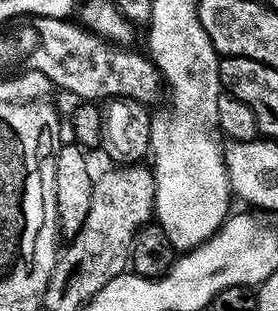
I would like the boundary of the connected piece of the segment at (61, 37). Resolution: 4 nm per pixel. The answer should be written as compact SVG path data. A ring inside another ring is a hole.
M35 16L30 23L39 35L39 44L26 58L26 67L30 70L43 72L52 80L56 89L63 89L83 102L103 102L108 99L136 100L148 106L154 106L159 100L159 95L164 95L165 84L161 73L154 60L143 56L139 52L127 52L126 47L116 46L104 40L102 36L95 35L90 29L78 23L71 23L70 19L54 16Z

